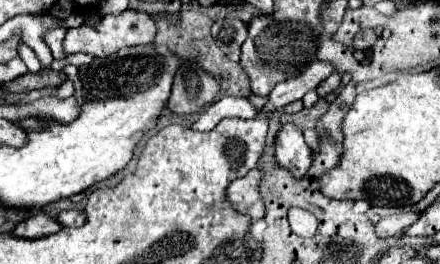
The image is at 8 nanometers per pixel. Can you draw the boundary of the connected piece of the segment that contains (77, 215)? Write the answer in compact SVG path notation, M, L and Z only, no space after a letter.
M65 210L57 216L61 226L83 226L85 224L85 212L83 210Z

